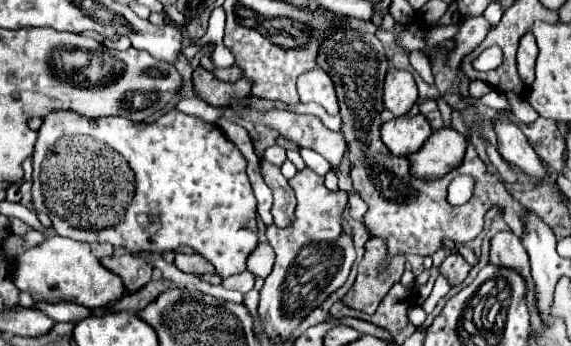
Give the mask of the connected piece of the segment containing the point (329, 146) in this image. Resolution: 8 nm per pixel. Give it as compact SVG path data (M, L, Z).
M241 99L233 101L231 107L233 107L235 113L241 113L247 121L263 123L263 125L267 125L267 127L273 127L273 129L277 129L285 139L297 143L299 147L309 147L309 149L317 151L319 155L323 155L323 157L331 163L331 171L325 175L325 187L331 189L331 191L337 189L337 169L339 169L341 159L343 159L343 155L345 155L345 151L347 151L347 143L345 143L345 139L343 139L343 133L335 133L335 131L327 129L327 127L323 125L323 121L321 121L319 117L315 117L315 115L297 115L297 113L289 113L289 111L253 113L253 111L249 111L249 109L243 107L243 101L241 101Z

